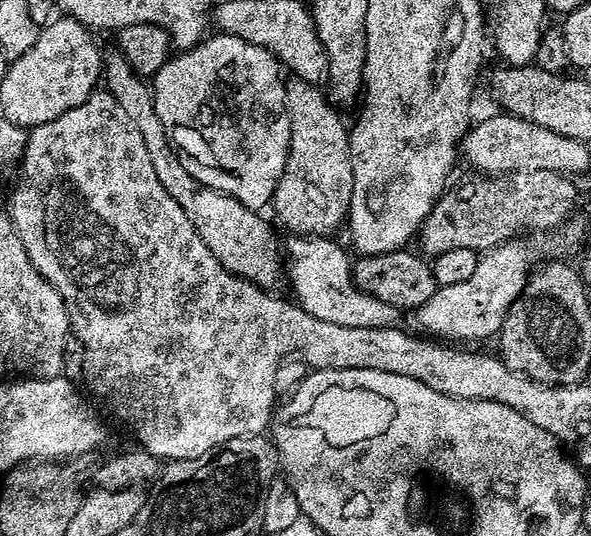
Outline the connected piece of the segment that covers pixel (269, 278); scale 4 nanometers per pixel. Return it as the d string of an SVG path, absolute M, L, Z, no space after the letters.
M117 47L111 49L103 57L104 88L119 103L119 107L123 107L123 115L127 115L135 131L143 135L143 143L147 143L147 155L151 155L151 163L155 167L155 176L159 183L163 183L163 187L167 187L167 195L171 195L171 199L183 207L187 219L191 219L191 227L199 231L199 239L211 247L211 255L215 255L215 259L219 259L227 271L266 291L272 290L272 285L281 281L282 238L277 238L276 231L261 218L262 214L258 210L243 207L239 199L199 183L199 179L195 179L187 167L183 167L163 123L159 123L159 115L155 115L150 82L133 69Z

